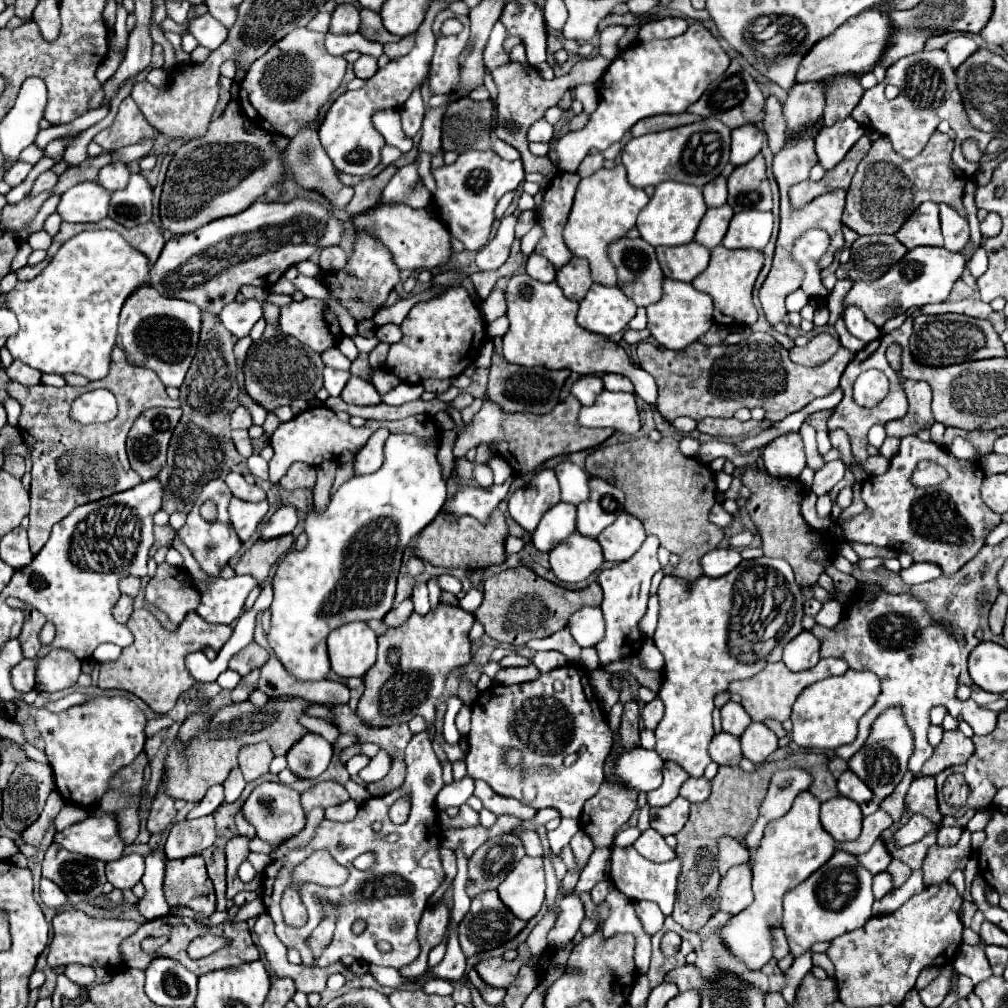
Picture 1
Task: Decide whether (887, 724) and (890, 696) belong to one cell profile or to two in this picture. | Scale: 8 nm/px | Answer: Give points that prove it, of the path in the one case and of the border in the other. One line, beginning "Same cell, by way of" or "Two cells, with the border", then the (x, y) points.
Two cells, with the border (866, 742), (875, 720), (878, 720), (878, 717), (889, 708), (900, 708), (900, 711), (903, 711), (907, 726), (911, 729), (912, 738)

